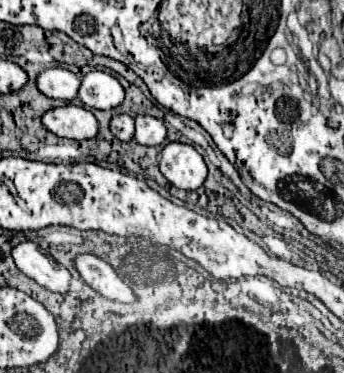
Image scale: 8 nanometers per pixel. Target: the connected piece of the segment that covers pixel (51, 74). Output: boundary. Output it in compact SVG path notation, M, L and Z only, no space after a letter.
M49 68L49 70L39 74L37 86L49 98L73 100L73 98L77 98L81 80L73 72L69 72L65 68Z

